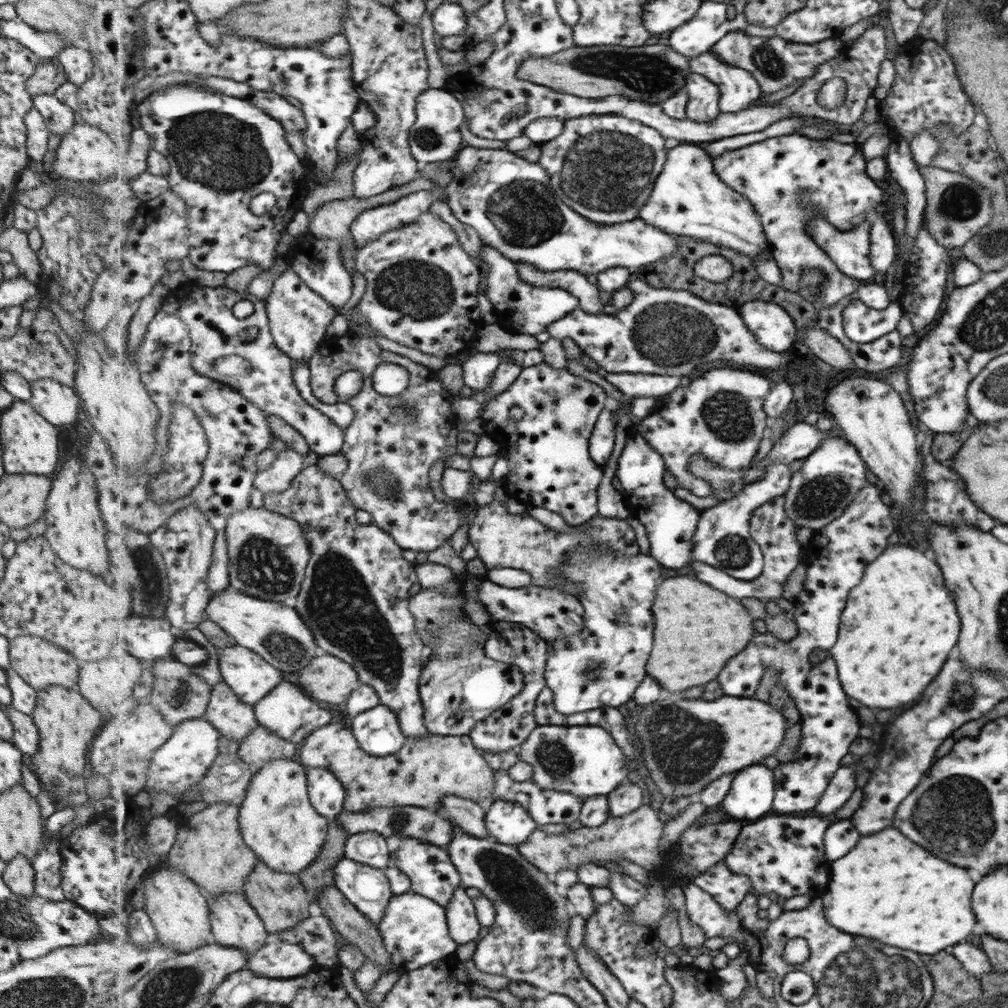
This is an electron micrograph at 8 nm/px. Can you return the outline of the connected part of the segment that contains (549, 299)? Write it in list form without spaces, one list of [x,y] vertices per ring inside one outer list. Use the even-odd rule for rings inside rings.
[[[482,242],[479,255],[487,269],[486,296],[494,307],[496,322],[513,335],[539,334],[546,332],[551,324],[562,320],[579,307],[579,298],[572,296],[566,289],[537,287],[525,283],[519,276],[515,261],[509,260],[499,250]]]

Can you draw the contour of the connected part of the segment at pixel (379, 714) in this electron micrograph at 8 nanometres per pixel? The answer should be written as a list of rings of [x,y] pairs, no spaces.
[[[380,704],[351,719],[349,725],[363,750],[386,757],[402,750],[408,739],[401,728],[398,713]]]

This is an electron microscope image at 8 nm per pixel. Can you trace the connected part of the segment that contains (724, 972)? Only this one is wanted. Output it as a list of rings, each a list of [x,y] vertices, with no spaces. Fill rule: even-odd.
[[[743,949],[741,956],[736,960],[729,960],[728,965],[717,970],[717,977],[720,979],[719,989],[725,998],[735,1002],[744,993],[747,984],[747,976],[741,969],[743,964],[750,963],[749,951]]]

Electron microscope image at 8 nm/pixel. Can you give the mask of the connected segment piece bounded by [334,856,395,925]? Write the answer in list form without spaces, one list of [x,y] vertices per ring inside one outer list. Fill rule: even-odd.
[[[344,856],[335,867],[334,879],[339,890],[350,900],[350,902],[361,911],[365,917],[371,919],[373,923],[382,923],[386,916],[387,906],[394,898],[390,880],[387,878],[384,869],[375,869],[373,866],[361,864],[359,861],[351,860]]]

